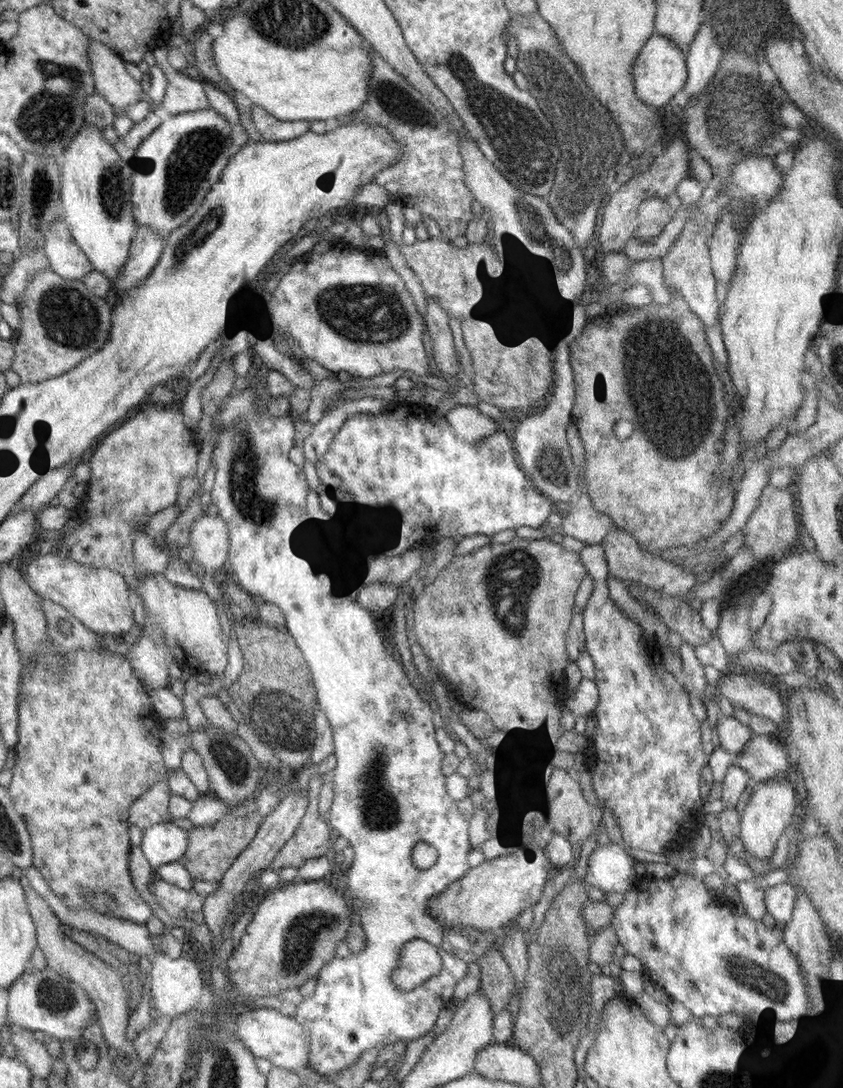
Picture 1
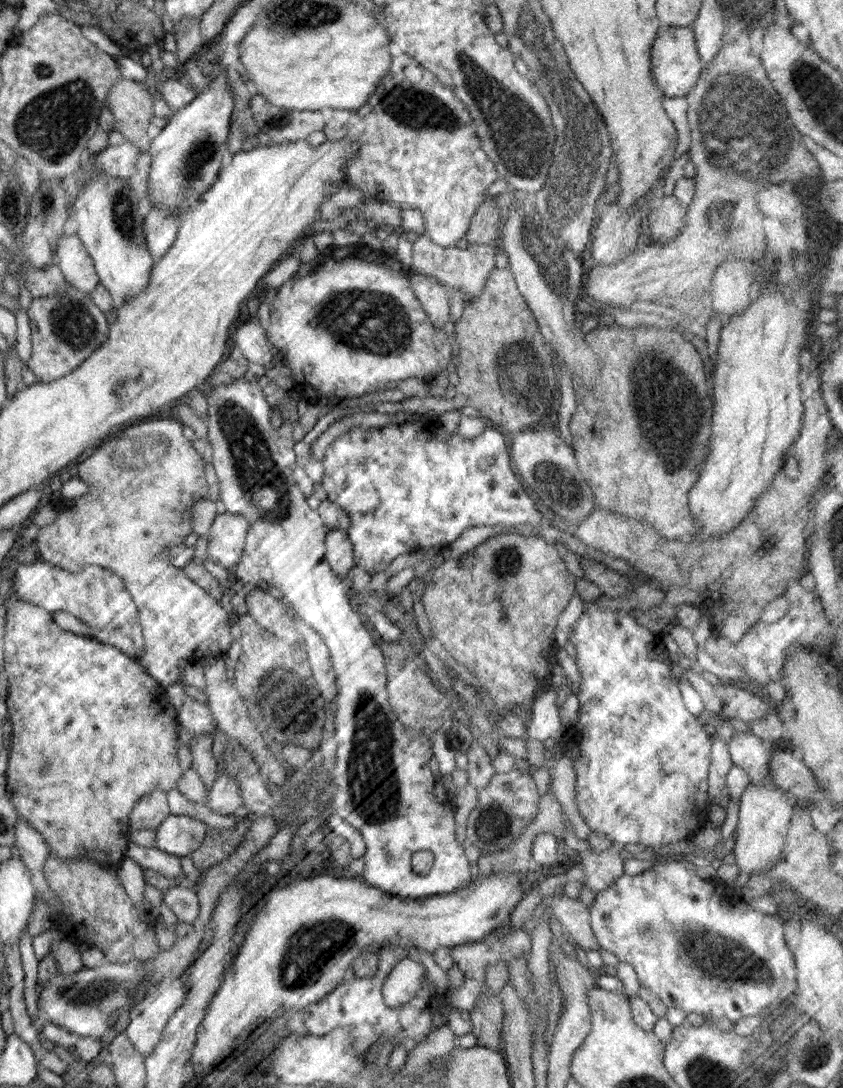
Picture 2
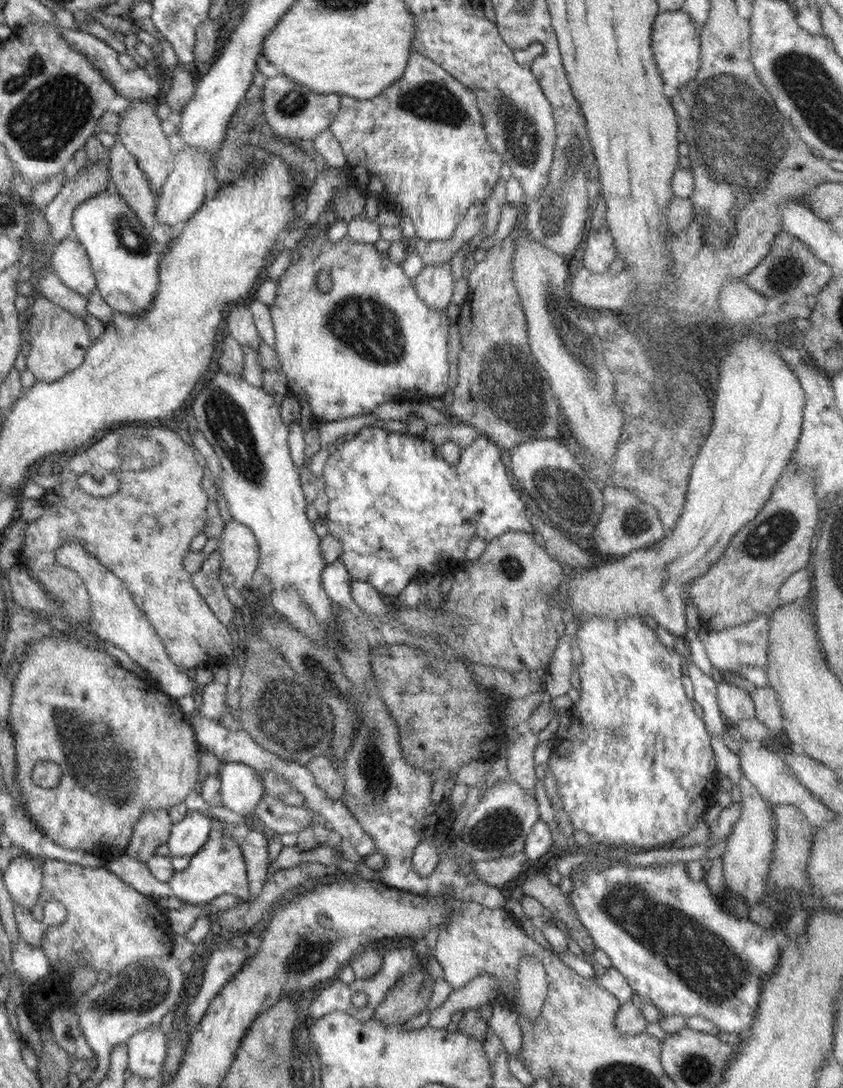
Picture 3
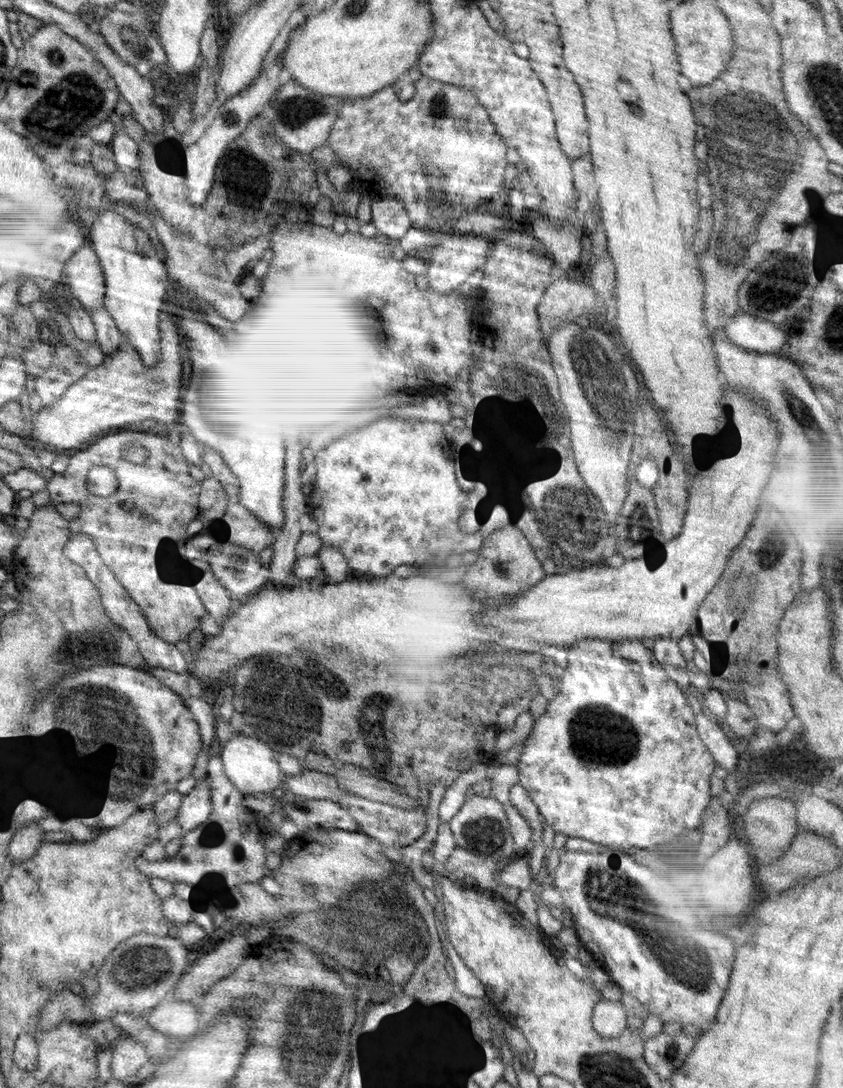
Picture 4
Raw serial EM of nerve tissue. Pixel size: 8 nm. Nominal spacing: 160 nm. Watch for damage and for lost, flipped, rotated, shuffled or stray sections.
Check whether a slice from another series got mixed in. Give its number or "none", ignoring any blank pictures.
none

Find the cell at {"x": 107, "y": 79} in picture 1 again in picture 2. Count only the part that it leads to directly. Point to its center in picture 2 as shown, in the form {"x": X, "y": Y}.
{"x": 132, "y": 107}

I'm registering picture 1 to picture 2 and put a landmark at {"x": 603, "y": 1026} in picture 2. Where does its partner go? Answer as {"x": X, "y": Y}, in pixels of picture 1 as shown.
{"x": 611, "y": 1024}

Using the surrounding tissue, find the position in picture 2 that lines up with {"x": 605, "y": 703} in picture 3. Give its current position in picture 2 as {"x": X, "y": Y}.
{"x": 597, "y": 704}

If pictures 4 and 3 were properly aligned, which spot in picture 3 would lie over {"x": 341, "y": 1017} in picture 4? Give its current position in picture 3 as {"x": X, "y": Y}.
{"x": 305, "y": 1026}

